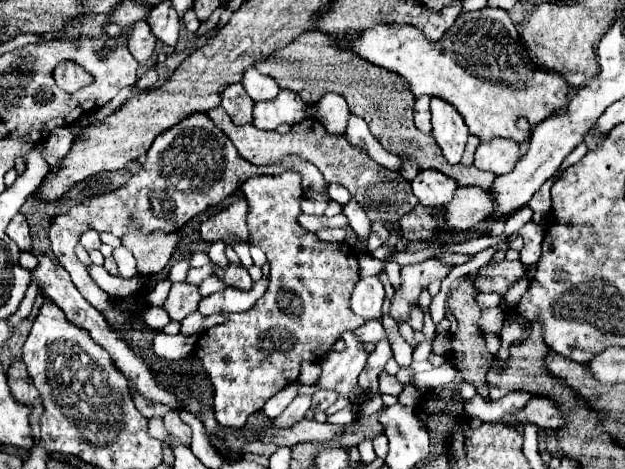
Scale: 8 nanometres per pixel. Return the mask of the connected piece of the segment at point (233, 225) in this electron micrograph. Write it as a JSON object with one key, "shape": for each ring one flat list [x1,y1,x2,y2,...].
{"shape":[[241,197,235,203,231,203,227,209,215,213,205,223,201,223,199,235,205,243,223,241,229,247,233,247,235,241,247,243,249,231,247,231,245,217,247,217,247,203]]}

